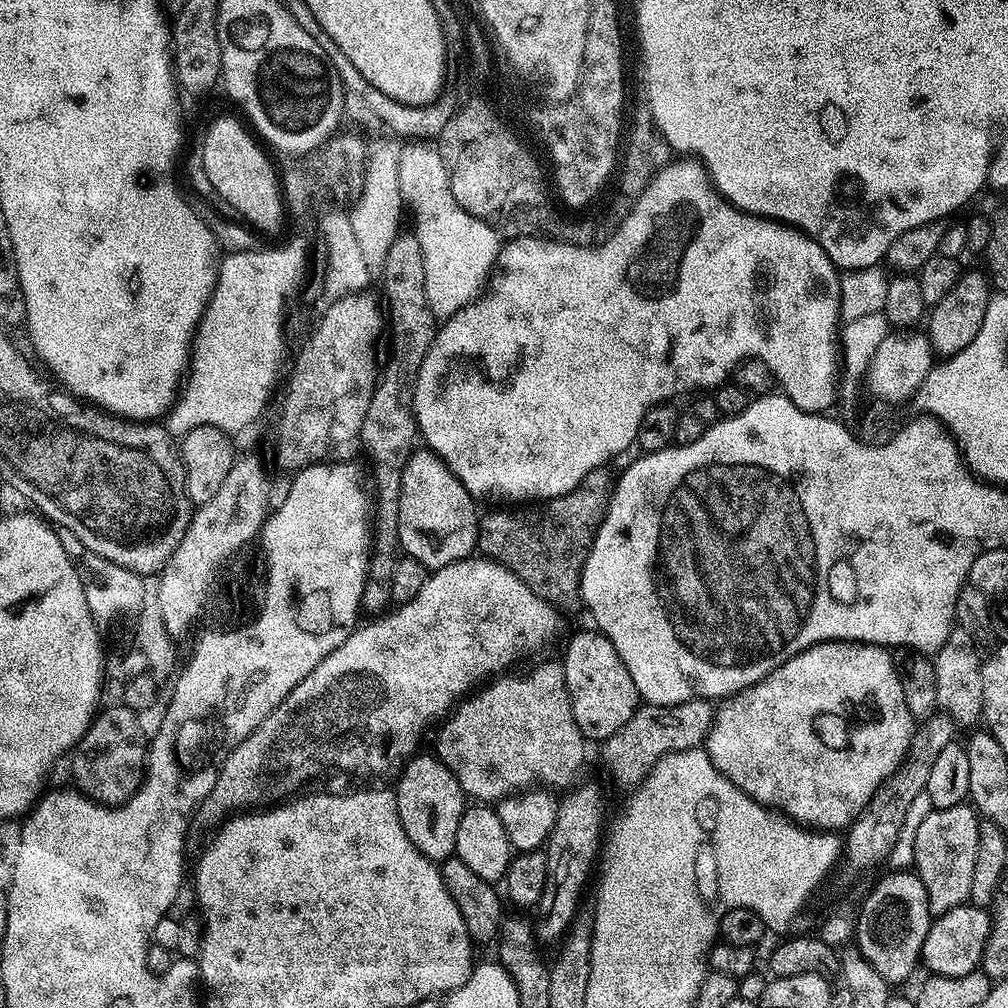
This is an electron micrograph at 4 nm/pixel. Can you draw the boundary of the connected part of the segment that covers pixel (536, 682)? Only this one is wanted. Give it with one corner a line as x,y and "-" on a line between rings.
559,659
544,660
537,668
530,669
525,676
506,675
510,674
497,675
495,679
493,679
496,681
494,681
493,684
486,685
481,692
473,691
467,698
461,699
459,703
447,713
446,719
443,721
445,724
441,726
440,733
436,736
435,755
452,771
454,778
458,778
465,797
472,799
473,796
473,798
476,799
473,801
476,802
499,802
511,797
513,794
520,794
525,790
531,789
533,787
531,784
540,784
536,786
543,786
548,790
552,790
550,788
564,788
579,774
580,767
584,764
584,744
586,745
586,737
578,730
578,722
574,722
574,710
572,709
570,694
566,686
563,663
561,663

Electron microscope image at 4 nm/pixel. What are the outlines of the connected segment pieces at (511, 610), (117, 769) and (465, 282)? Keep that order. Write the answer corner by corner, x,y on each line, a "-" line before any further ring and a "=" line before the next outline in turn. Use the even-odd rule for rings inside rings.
487,558
459,560
457,564
435,569
425,579
418,598
410,598
410,602
393,607
393,609
393,612
385,620
376,620
373,624
366,625
367,623
365,623
363,626
357,627
356,631
350,634
350,638
346,638
346,642
342,642
342,646
338,646
330,655
322,658
322,662
318,662
318,666
314,666
314,670
310,670
310,674
306,674
306,678
302,678
302,682
298,682
298,686
294,686
292,693
238,747
233,748
224,757
219,765
221,768
220,773
216,776
216,785
212,788
212,801
208,804
210,811
229,811
228,813
231,813
233,810
248,810
253,806
263,805
265,802
283,801
285,798
299,793
303,789
300,787
307,780
322,775
327,768
333,768
336,772
345,772
348,776
388,776
392,771
393,775
398,766
403,765
406,758
411,757
417,751
416,743
420,740
420,731
423,730
424,723
431,716
441,715
440,717
443,717
453,707
457,698
463,697
473,687
471,684
486,675
487,672
498,674
509,669
506,667
519,656
520,652
542,643
555,630
556,616
558,617
557,609
546,603
541,596
535,596
530,588
518,579
509,568
495,564
494,561
=
117,706
117,708
108,708
104,713
102,712
88,725
88,731
84,733
84,737
71,753
72,776
76,779
75,787
89,800
100,806
119,806
139,792
141,784
144,783
146,736
144,740
144,728
140,725
141,717
132,709
=
408,142
403,145
401,150
401,158
400,158
400,182
401,182
401,190
403,192
403,199
405,201
412,202
413,208
416,210
416,220
420,225
415,225
415,234
418,238
418,242
422,246
422,258
424,259
424,269
426,270
426,298
428,299
428,305
430,306
430,310
437,318
451,318
455,316
457,313
462,313
470,304
473,302
479,301
481,299
482,293
480,291
484,288
484,283
489,283
490,277
493,275
494,269
498,264
498,257
500,254
500,249
502,247
502,240
499,240
496,237
496,232
491,228
489,221
487,219
480,219
477,216
471,216
466,212
454,200
454,195
451,193
451,182
448,177
447,167
444,164
442,158
439,156
439,150
436,146
433,146
428,142

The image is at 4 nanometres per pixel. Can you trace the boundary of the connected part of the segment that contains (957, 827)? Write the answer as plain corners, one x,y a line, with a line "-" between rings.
968,802
955,804
949,808
933,808
930,814
926,814
926,818
922,818
922,823
919,824
912,843
912,864
922,886
926,886
928,908
932,911
933,917
961,907
967,901
964,899
973,895
972,883
974,882
974,866
978,862
981,823
981,817
975,807

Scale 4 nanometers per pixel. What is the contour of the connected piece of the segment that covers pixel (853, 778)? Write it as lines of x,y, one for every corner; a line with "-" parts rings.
826,640
822,644
815,644
802,650
794,658
790,658
782,666
778,666
765,680
735,696
725,699
719,705
712,721
712,728
708,732
706,751
714,762
716,769
734,786
754,798
760,804
766,804
773,810
779,810
783,815
793,819
801,826
812,830
844,830
847,829
864,812
864,807
874,798
874,794
882,786
886,778
904,761
908,747
912,741
914,731
914,718
910,714
910,706
906,706
906,697
902,694
902,682
896,673
894,656
887,647
879,644
861,644
850,640

